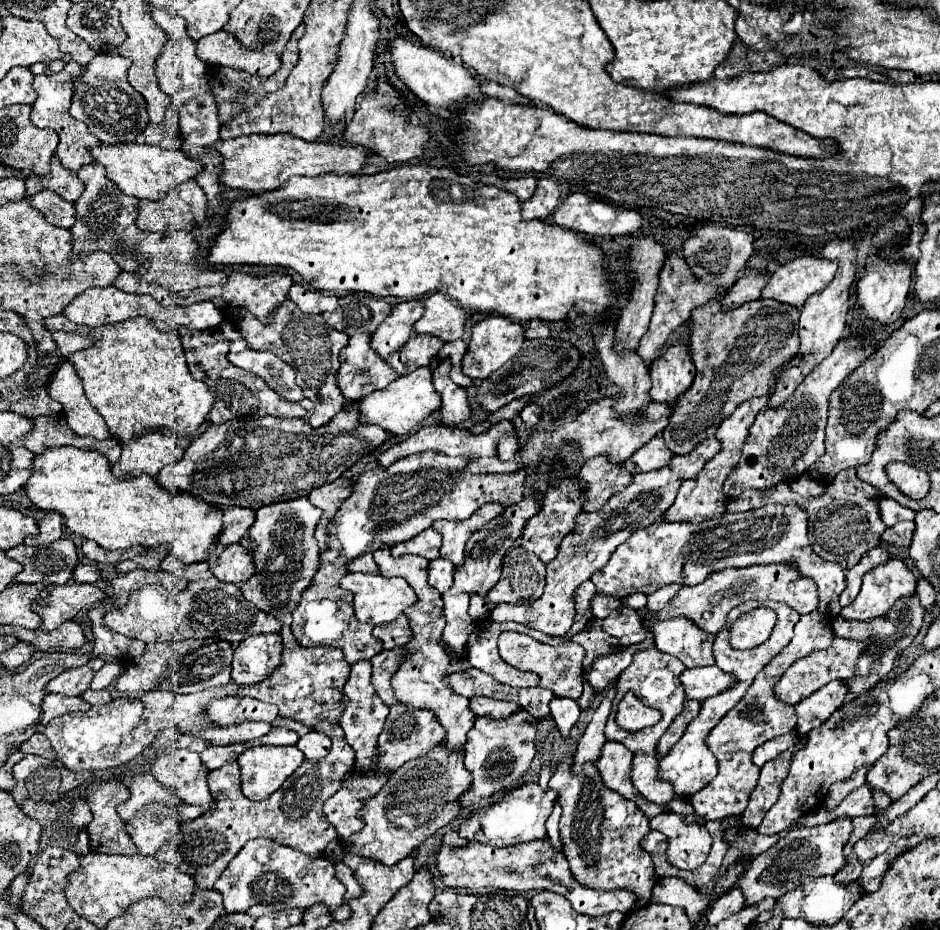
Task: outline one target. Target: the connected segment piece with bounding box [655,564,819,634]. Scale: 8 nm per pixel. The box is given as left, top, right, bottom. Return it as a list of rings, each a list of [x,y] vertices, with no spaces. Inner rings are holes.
[[[767,564],[767,566],[751,566],[751,568],[727,568],[723,572],[715,572],[709,576],[703,584],[697,586],[683,586],[681,592],[673,598],[673,602],[663,608],[661,612],[655,612],[657,618],[673,618],[673,616],[685,616],[693,620],[699,628],[715,634],[719,628],[727,624],[727,614],[745,604],[745,602],[765,602],[765,600],[775,600],[783,602],[789,608],[793,608],[797,614],[809,614],[817,608],[819,596],[815,590],[815,584],[799,572],[795,572],[791,566],[785,564]]]

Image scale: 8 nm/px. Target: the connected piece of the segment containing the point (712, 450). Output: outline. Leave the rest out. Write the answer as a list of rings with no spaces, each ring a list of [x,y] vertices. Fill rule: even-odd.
[[[707,438],[699,442],[699,446],[693,452],[685,456],[675,456],[669,466],[653,470],[653,472],[645,472],[645,474],[635,474],[633,482],[623,492],[617,492],[615,496],[611,496],[611,500],[607,500],[607,504],[601,510],[593,514],[579,514],[575,518],[575,530],[563,538],[557,556],[551,562],[547,562],[547,586],[545,586],[543,596],[527,606],[499,604],[491,610],[489,620],[491,622],[513,620],[523,626],[551,634],[551,636],[567,634],[573,624],[573,616],[575,616],[575,590],[579,588],[579,584],[589,580],[593,572],[601,570],[611,558],[613,550],[619,544],[623,544],[631,536],[631,532],[639,528],[647,528],[663,520],[665,510],[673,504],[677,496],[681,480],[695,478],[701,472],[701,468],[719,450],[721,446],[717,438]]]

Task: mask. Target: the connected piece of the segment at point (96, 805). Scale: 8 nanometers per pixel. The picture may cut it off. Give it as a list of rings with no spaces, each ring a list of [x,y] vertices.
[[[93,782],[87,788],[87,804],[91,806],[93,820],[87,826],[91,834],[91,850],[103,854],[135,854],[135,844],[125,832],[125,822],[117,816],[117,806],[126,801],[130,796],[129,789],[121,782]]]

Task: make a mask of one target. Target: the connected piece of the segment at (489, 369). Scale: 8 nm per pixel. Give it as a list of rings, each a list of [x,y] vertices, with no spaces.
[[[487,316],[481,322],[477,322],[471,328],[471,342],[469,348],[461,360],[461,368],[463,374],[477,378],[477,380],[485,380],[487,376],[491,376],[495,370],[499,370],[507,360],[511,360],[523,346],[525,340],[525,328],[519,322],[513,322],[505,316]]]

